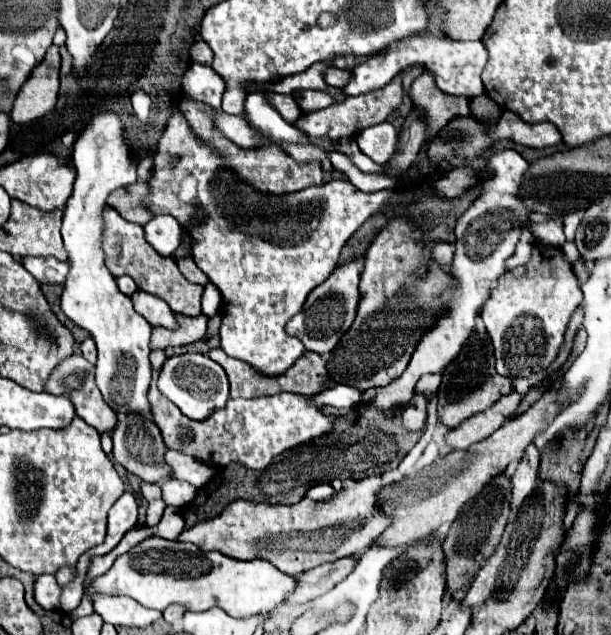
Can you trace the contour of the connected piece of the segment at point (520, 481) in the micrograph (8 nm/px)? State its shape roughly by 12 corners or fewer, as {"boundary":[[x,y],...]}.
{"boundary":[[535,444],[519,462],[513,484],[511,508],[521,506],[537,482],[541,452]]}

